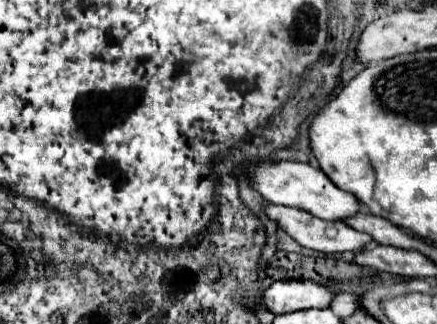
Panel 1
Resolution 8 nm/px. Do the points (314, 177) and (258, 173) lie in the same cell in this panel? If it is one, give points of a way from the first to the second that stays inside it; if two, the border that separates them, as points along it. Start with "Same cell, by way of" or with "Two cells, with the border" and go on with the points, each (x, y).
Same cell, by way of (309, 172)

